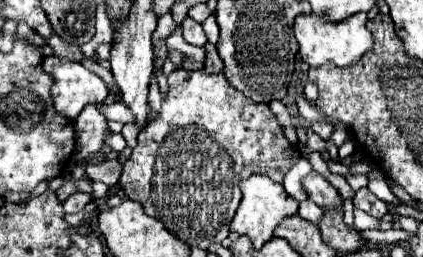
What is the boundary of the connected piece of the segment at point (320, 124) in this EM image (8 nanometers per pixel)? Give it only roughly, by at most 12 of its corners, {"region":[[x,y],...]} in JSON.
{"region":[[315,121],[311,125],[317,135],[329,139],[335,125],[329,121]]}

